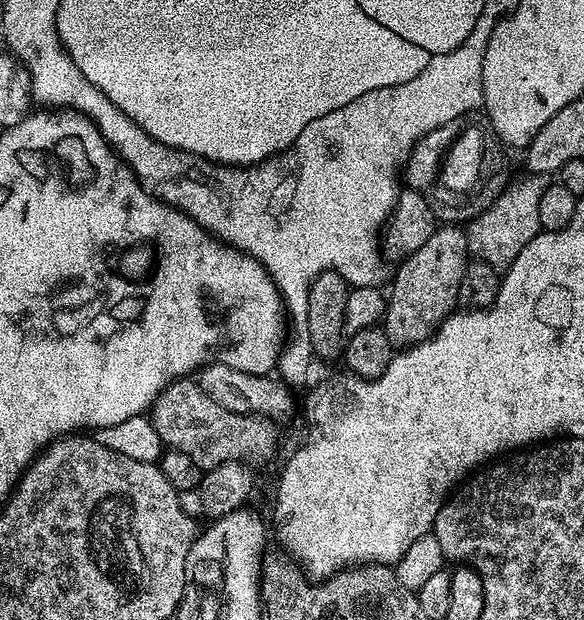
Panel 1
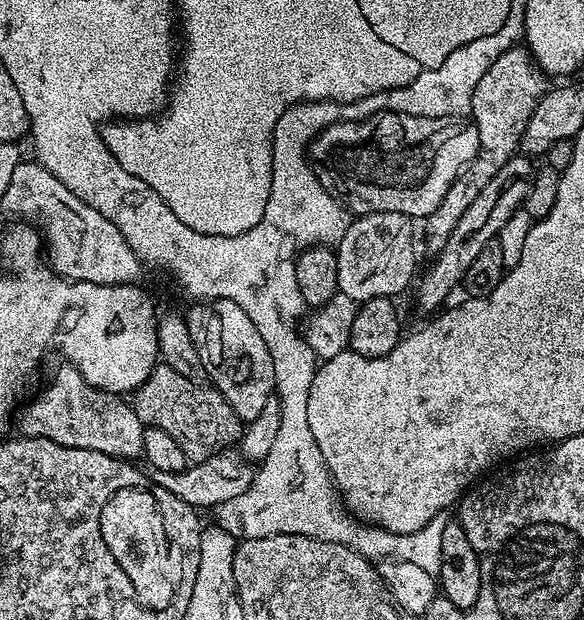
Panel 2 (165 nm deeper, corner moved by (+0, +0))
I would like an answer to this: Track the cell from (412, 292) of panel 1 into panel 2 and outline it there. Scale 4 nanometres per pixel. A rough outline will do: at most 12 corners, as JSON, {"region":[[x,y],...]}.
{"region":[[524,46],[474,86],[480,149],[423,217],[430,253],[517,155],[549,77]]}

